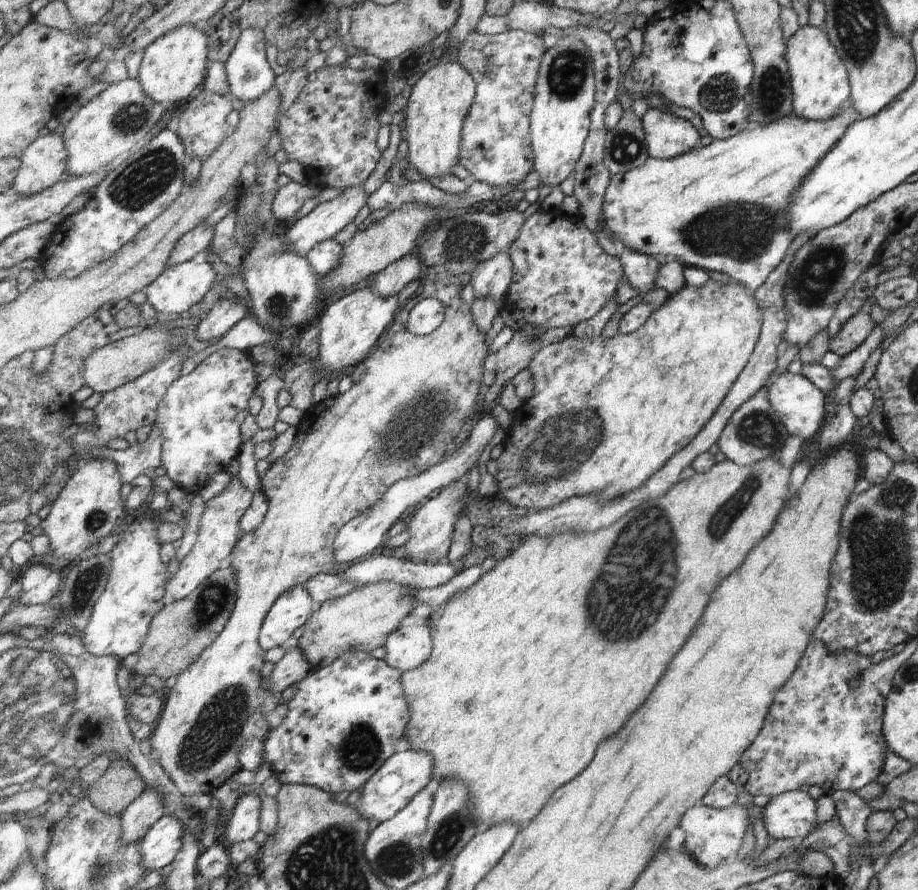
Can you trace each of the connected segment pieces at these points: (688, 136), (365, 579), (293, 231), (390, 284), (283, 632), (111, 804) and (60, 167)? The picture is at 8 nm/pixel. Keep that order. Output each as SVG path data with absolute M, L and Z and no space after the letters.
M649 107L642 121L651 157L672 159L699 147L701 134L685 118Z
M375 552L369 558L363 561L353 563L346 571L337 574L352 583L358 583L363 586L369 583L376 583L381 581L391 581L401 583L403 586L411 587L413 589L432 589L444 585L449 579L457 576L457 564L446 563L423 563L421 561L412 561L409 559L399 559L393 556L386 556L385 554Z
M362 186L349 187L342 193L330 201L321 203L309 216L293 221L289 226L286 236L286 241L294 248L296 253L307 256L309 251L314 249L314 246L320 242L332 239L337 232L341 232L347 224L351 224L355 220L355 216L361 212L361 208L368 204L367 192Z
M417 252L406 254L401 260L389 265L372 278L373 287L382 297L399 294L415 278L423 278L426 267Z
M303 586L293 587L273 605L260 632L260 643L265 650L283 646L297 628L305 628L313 619L312 595Z
M123 756L113 757L107 772L83 794L105 814L121 815L149 788L141 773Z
M49 132L37 137L25 150L13 192L34 195L56 185L67 173L67 146L60 134Z

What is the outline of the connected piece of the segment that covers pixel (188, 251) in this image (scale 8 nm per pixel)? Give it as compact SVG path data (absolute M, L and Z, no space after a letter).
M201 224L197 228L194 228L181 238L180 241L177 241L168 268L203 256L205 250L207 250L215 237L215 228L213 225Z

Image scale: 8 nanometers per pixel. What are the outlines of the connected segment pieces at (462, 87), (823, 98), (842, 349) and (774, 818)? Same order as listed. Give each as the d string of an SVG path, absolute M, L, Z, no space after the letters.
M459 60L447 61L446 63L437 63L428 69L421 78L417 78L414 86L413 96L411 96L406 114L406 140L409 146L407 158L410 160L411 166L425 175L427 180L435 178L435 176L449 175L453 166L460 162L459 153L465 117L468 116L472 104L476 101L476 79Z
M809 24L801 25L784 45L792 92L792 112L804 119L826 119L840 113L849 100L850 86L847 71L824 31Z
M859 309L828 339L828 350L840 357L849 354L867 338L873 326L874 324L869 314Z
M785 791L761 807L770 840L807 835L815 827L815 801L804 791Z

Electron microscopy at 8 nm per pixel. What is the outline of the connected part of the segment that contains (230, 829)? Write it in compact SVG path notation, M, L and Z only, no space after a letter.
M259 791L238 798L224 830L227 847L251 840L261 830L260 810L263 806L258 793Z

